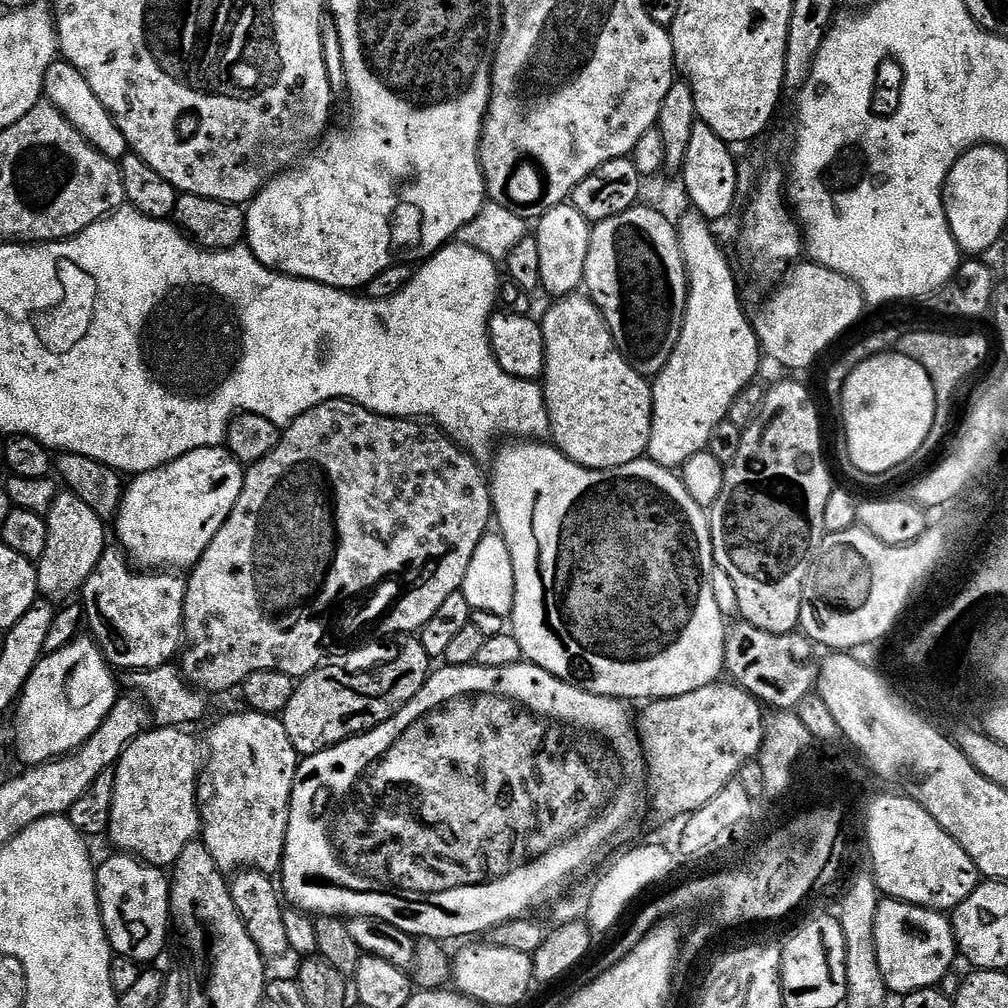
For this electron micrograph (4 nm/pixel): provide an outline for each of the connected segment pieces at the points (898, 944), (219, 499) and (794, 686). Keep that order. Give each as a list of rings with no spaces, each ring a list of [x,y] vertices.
[[[891,898],[881,899],[878,906],[878,914],[874,918],[874,946],[878,950],[882,978],[892,994],[937,987],[941,983],[940,979],[951,970],[952,963],[958,960],[956,935],[952,932],[951,919],[943,911],[920,908],[917,904],[904,904]]]
[[[221,446],[199,448],[166,466],[139,473],[133,479],[136,481],[125,487],[124,501],[114,517],[116,536],[120,539],[117,540],[119,547],[123,548],[137,565],[147,566],[152,570],[160,570],[165,566],[172,570],[191,569],[202,558],[206,546],[214,542],[214,534],[222,530],[226,518],[230,518],[242,494],[245,471],[245,465],[237,462],[227,447]]]
[[[737,623],[737,628],[727,633],[724,641],[724,666],[731,683],[737,684],[739,688],[745,688],[751,696],[756,697],[761,705],[772,708],[788,708],[795,709],[807,695],[814,692],[818,684],[818,656],[814,651],[814,645],[807,636],[797,634],[796,632],[787,632],[779,636],[778,634],[770,634],[766,630],[758,630],[758,626]]]

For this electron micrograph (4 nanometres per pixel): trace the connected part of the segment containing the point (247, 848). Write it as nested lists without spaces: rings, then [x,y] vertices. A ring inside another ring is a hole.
[[[243,711],[218,721],[208,736],[206,772],[212,775],[212,788],[216,793],[202,808],[202,842],[225,874],[245,868],[276,874],[281,871],[284,862],[298,753],[290,742],[290,734],[286,734],[286,726],[280,716]]]

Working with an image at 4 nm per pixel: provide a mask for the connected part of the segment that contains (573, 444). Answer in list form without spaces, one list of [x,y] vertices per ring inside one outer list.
[[[587,295],[561,296],[553,304],[556,305],[545,314],[544,320],[542,319],[544,330],[544,375],[542,377],[542,387],[544,390],[544,409],[548,412],[551,439],[556,439],[553,440],[555,447],[559,448],[564,455],[569,456],[576,464],[581,464],[583,468],[621,468],[630,462],[641,459],[648,451],[650,430],[652,429],[652,384],[645,377],[637,374],[634,366],[630,366],[625,360],[610,334],[608,323],[604,321],[604,316],[600,313],[600,309],[592,303]]]

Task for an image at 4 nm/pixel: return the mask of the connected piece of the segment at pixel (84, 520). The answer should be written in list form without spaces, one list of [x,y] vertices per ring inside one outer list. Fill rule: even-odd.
[[[67,490],[57,491],[46,519],[48,521],[46,554],[42,554],[42,558],[35,561],[36,586],[39,595],[44,598],[52,598],[48,596],[68,596],[71,592],[79,593],[90,578],[90,574],[94,574],[94,570],[98,566],[98,558],[102,558],[104,553],[106,547],[106,541],[104,541],[105,521],[101,520],[98,514],[94,514],[94,510],[90,510],[90,506],[86,506],[86,502],[82,502],[82,498],[78,498]]]

